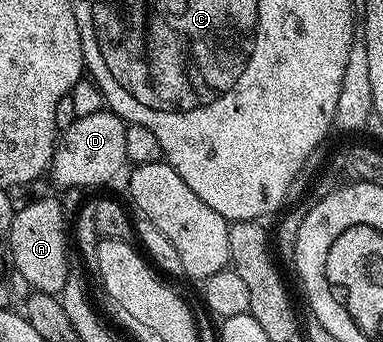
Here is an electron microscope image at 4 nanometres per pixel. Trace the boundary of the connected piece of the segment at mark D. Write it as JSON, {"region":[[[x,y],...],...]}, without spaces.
{"region":[[[103,107],[96,115],[75,117],[72,127],[68,127],[57,142],[54,159],[48,170],[56,184],[63,190],[78,188],[89,190],[89,185],[106,185],[128,162],[124,151],[124,135],[127,122]]]}

